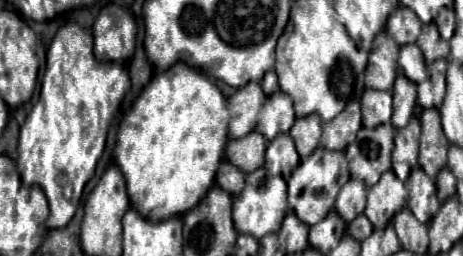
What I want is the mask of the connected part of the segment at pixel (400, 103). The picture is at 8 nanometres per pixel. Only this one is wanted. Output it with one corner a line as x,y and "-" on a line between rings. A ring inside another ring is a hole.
398,75
396,83
394,83
394,113
392,113
392,125
396,129
404,127
412,113
414,113
414,105
416,105
416,83
408,81
408,77

